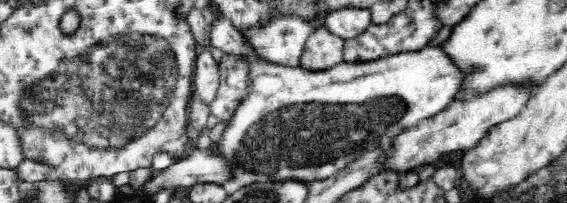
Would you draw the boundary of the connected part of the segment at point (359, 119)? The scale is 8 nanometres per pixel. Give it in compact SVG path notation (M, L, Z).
M221 18L210 27L210 45L245 65L245 95L226 122L221 141L213 143L219 147L219 153L213 157L225 161L228 169L226 181L233 180L239 187L287 181L308 184L327 179L358 159L359 155L375 149L381 141L394 138L405 128L445 110L464 89L469 75L479 70L479 67L460 67L440 44L425 46L419 51L388 55L375 62L343 61L325 71L309 71L301 66L291 67L264 59L229 18Z

